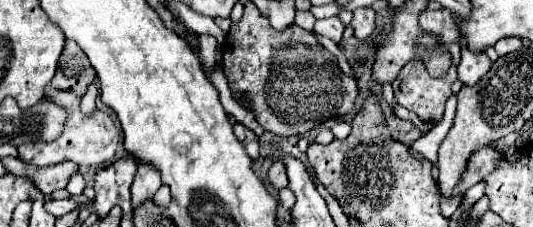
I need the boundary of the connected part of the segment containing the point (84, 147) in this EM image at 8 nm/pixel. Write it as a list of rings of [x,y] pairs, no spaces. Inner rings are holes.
[[[49,89],[45,93],[45,99],[53,101],[55,105],[61,105],[67,111],[65,129],[51,143],[35,141],[35,143],[19,145],[17,153],[23,163],[35,165],[35,167],[49,167],[49,165],[57,165],[63,161],[73,161],[73,163],[85,165],[85,167],[99,167],[99,165],[107,163],[109,159],[113,159],[113,155],[117,151],[117,143],[119,143],[119,131],[107,113],[95,111],[91,117],[83,117],[83,113],[79,109],[81,97],[77,93],[69,93],[69,91],[61,91],[61,89]]]

